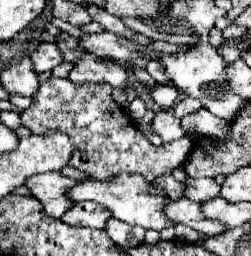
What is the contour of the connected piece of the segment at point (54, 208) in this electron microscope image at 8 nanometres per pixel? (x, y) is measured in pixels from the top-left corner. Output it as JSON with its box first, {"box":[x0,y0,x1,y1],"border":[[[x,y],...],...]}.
{"box":[26,171,76,219],"border":[[[58,171],[40,173],[34,175],[32,179],[26,179],[26,187],[30,189],[30,195],[36,197],[42,203],[44,213],[54,219],[58,219],[62,211],[66,211],[66,207],[70,207],[72,203],[70,199],[64,197],[66,187],[70,187],[70,183],[76,183],[76,179],[68,179]]]}

